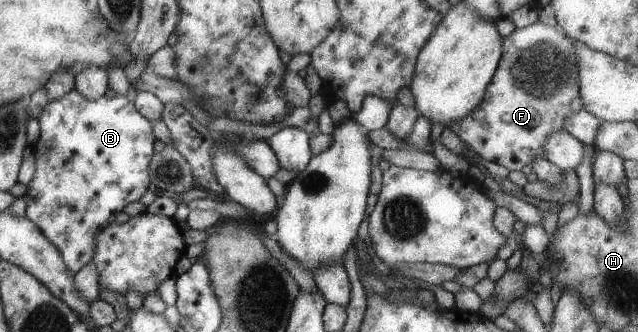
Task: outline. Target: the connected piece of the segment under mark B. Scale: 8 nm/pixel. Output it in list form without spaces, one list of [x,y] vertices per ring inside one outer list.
[[[76,90],[68,92],[62,99],[50,102],[44,105],[42,112],[37,118],[39,124],[39,138],[32,145],[34,154],[35,170],[32,180],[26,185],[27,190],[22,196],[25,201],[25,217],[28,218],[42,232],[42,235],[48,239],[59,251],[65,263],[66,269],[73,275],[80,267],[89,261],[91,255],[95,252],[94,235],[103,227],[114,221],[114,218],[124,206],[130,202],[136,202],[137,199],[147,190],[149,184],[148,164],[151,155],[154,153],[152,145],[156,140],[152,133],[151,123],[136,111],[134,104],[128,100],[127,96],[113,96],[106,99],[100,96],[95,100],[84,99]]]

